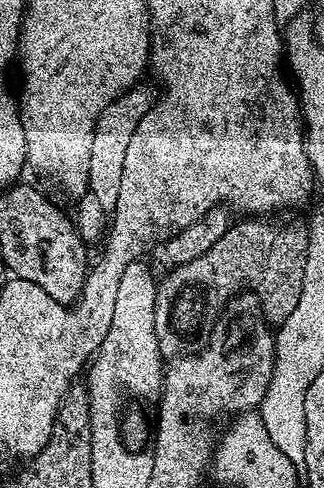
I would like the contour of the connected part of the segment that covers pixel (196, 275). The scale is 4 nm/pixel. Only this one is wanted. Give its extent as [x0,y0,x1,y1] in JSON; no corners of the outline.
[157,220,308,355]

